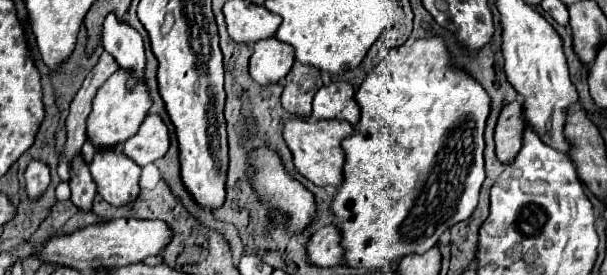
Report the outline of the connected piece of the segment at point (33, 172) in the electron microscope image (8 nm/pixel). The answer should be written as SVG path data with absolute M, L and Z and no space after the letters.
M31 160L27 164L27 170L25 170L25 192L27 192L27 198L29 200L39 200L47 186L51 184L51 172L49 172L49 166L43 162L43 160Z

